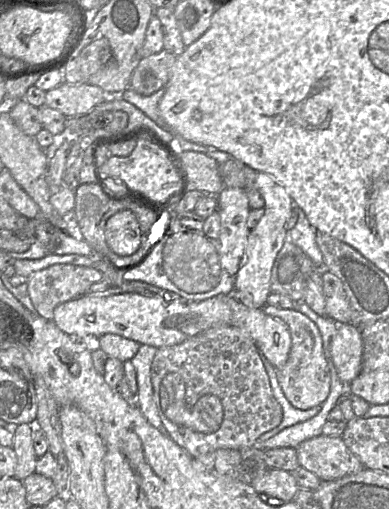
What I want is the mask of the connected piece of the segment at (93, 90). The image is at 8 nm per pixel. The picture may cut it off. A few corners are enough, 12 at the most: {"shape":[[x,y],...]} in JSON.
{"shape":[[64,82],[45,105],[66,117],[89,113],[107,100],[95,85]]}

